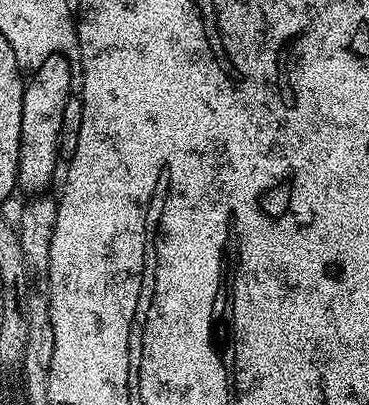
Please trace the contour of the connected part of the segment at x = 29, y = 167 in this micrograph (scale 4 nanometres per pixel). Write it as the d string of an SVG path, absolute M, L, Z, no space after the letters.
M61 54L50 56L50 60L45 60L38 69L31 71L30 77L27 79L24 88L24 99L22 100L22 136L20 137L20 155L18 156L18 176L16 181L21 191L25 190L25 195L36 196L44 190L52 182L52 177L56 174L56 162L58 163L58 155L60 153L60 129L62 128L62 112L66 112L66 100L73 97L74 94L74 66L67 58L63 58Z

